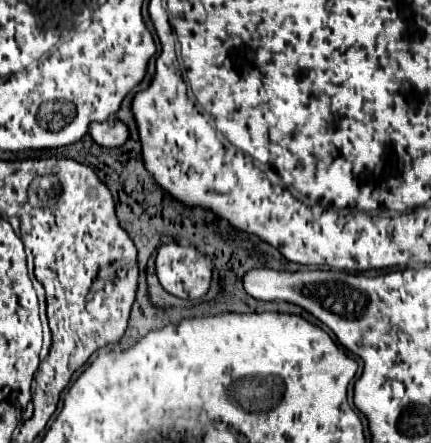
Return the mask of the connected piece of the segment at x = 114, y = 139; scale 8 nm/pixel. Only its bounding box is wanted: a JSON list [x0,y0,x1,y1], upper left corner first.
[89,116,129,148]

